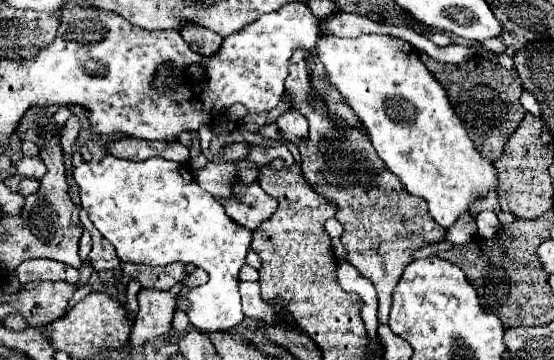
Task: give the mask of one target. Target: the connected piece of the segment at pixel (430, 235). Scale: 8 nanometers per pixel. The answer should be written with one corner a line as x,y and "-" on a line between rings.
295,52
291,58
291,66
289,66
289,76
285,80
285,90
291,96
291,108
295,108
297,112
301,112
307,120
309,120
309,134
307,138
303,138
303,142
299,142
299,154
301,154
301,168
303,168
303,176
309,182
311,188
315,188
317,194
321,194
327,202
337,206
337,214
335,218
343,224
343,236
341,236
341,244
347,252
345,260
349,264
353,264
363,278
367,278
375,290
377,290
377,298
379,298
379,322
387,324
389,320
389,312
391,312
391,294
393,288
397,286
397,282
401,280
403,270
411,264
415,250
435,244
435,242
443,242
447,236
447,228
439,226
427,208
427,202
423,198
411,196
405,186
399,182
399,178
395,174
391,174
387,170
387,166
383,166
381,158
377,156
375,148
371,146
369,136
359,130
359,128
351,128
345,122
337,120
327,112
327,102
313,92
311,82
309,82
309,74
305,68
305,52

